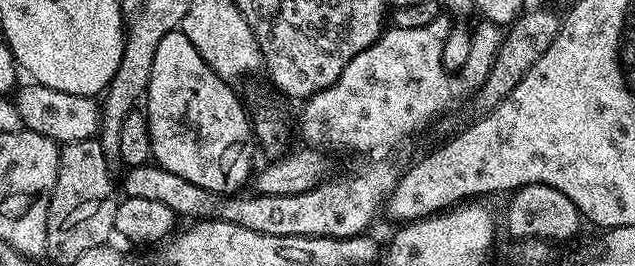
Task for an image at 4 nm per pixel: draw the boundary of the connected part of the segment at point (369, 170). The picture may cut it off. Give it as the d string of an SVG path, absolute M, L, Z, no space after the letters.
M447 16L435 17L426 27L395 27L385 28L384 32L366 51L354 55L350 63L338 75L338 79L330 87L315 93L313 97L303 102L304 110L300 113L300 133L304 136L303 144L308 147L329 145L332 149L345 149L348 153L361 153L368 162L357 173L348 173L345 177L332 177L321 181L320 185L305 193L295 193L285 197L240 197L244 195L224 196L214 191L206 191L190 179L182 179L182 175L174 175L174 171L166 171L161 165L149 163L146 165L129 166L122 179L122 193L127 197L151 199L158 203L166 203L177 218L215 219L238 223L242 227L250 227L250 231L262 231L262 235L302 235L303 237L353 237L365 232L368 224L376 217L376 212L385 208L388 197L394 191L396 180L400 178L401 166L396 166L392 156L403 147L419 129L424 129L443 109L448 109L463 93L471 94L479 90L496 62L496 53L500 50L502 40L501 26L493 25L491 21L481 20L477 29L471 30L472 46L470 59L466 59L464 68L459 70L457 81L451 81L440 60L442 47L448 34L452 32L453 22L447 21Z

